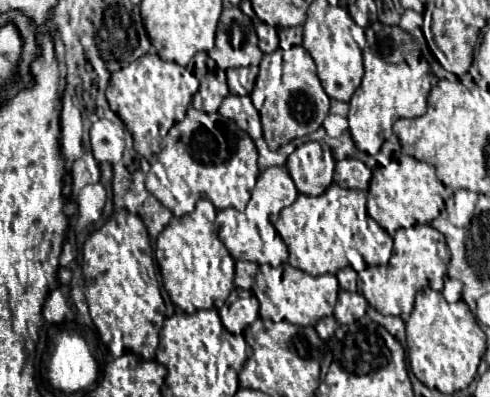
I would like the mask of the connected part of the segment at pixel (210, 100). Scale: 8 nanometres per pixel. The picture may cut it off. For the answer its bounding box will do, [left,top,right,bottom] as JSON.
[192,55,229,114]

